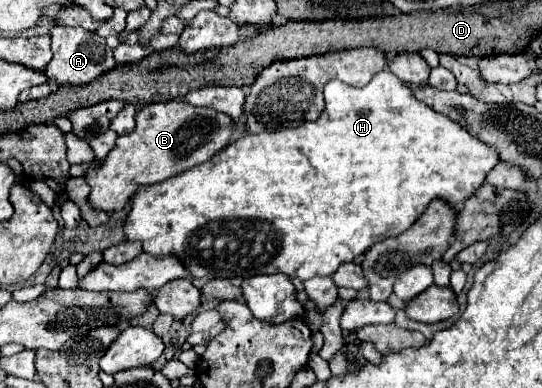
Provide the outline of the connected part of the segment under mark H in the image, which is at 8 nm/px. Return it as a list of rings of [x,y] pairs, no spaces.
[[[381,70],[379,74],[375,74],[373,80],[363,88],[355,88],[339,80],[331,80],[323,88],[323,94],[325,94],[325,110],[321,112],[319,120],[299,124],[299,130],[287,128],[277,132],[245,134],[237,142],[225,146],[211,160],[199,166],[193,166],[191,170],[183,170],[155,186],[145,186],[145,188],[141,186],[141,190],[135,192],[131,198],[131,212],[127,214],[125,226],[123,226],[125,238],[129,242],[135,242],[135,240],[141,242],[143,252],[147,254],[153,254],[153,256],[171,254],[179,258],[183,266],[189,270],[191,278],[233,278],[233,276],[249,278],[257,274],[275,274],[275,272],[283,272],[289,278],[301,278],[301,280],[309,280],[313,276],[331,276],[339,268],[339,264],[351,262],[355,256],[363,254],[375,242],[381,242],[389,236],[399,236],[401,232],[405,232],[427,210],[433,198],[443,198],[451,206],[461,208],[463,202],[485,182],[487,172],[499,162],[499,154],[493,146],[483,144],[475,136],[467,134],[467,130],[463,130],[457,122],[431,110],[425,102],[419,102],[413,96],[413,90],[403,86],[403,82],[395,78],[395,74],[391,74],[389,70]]]

